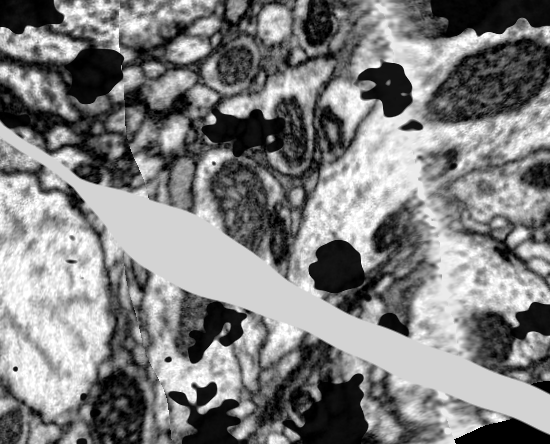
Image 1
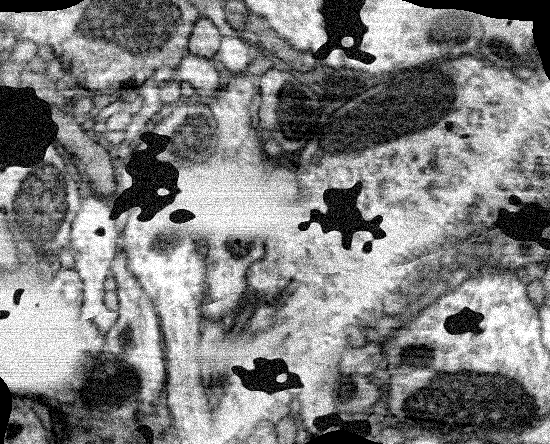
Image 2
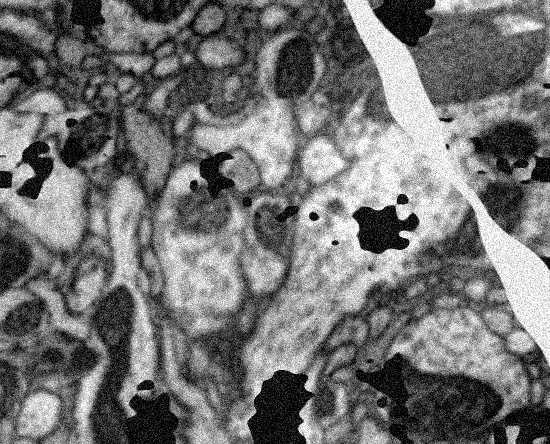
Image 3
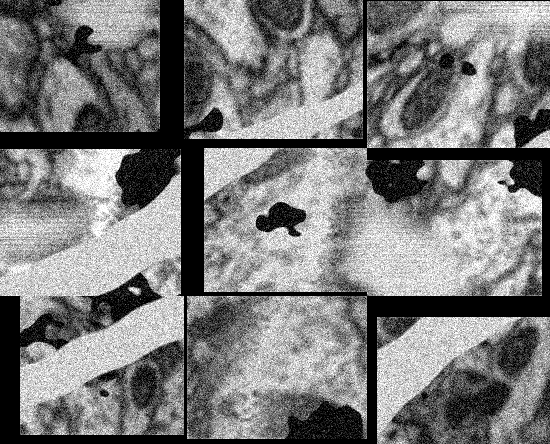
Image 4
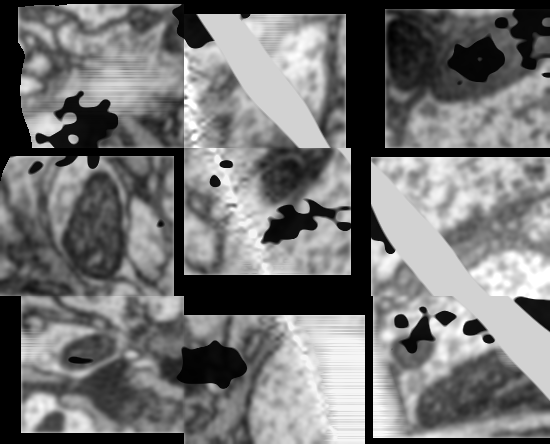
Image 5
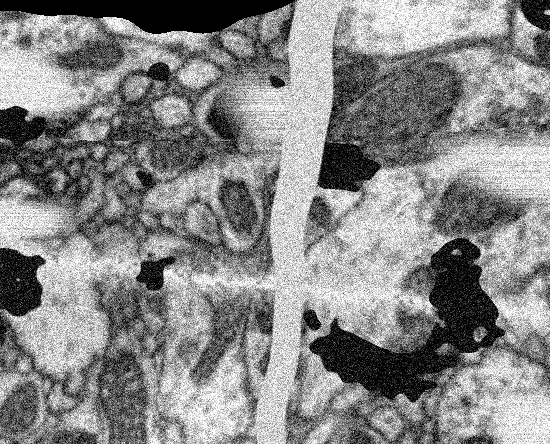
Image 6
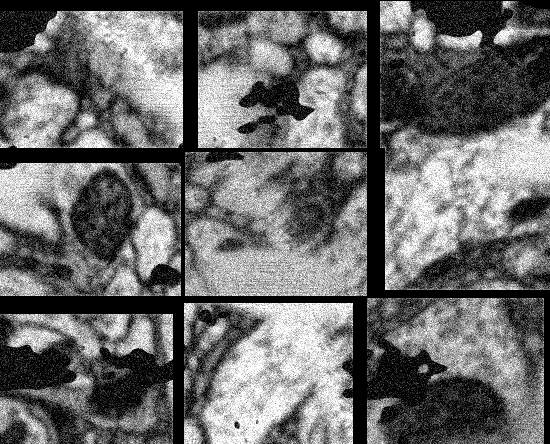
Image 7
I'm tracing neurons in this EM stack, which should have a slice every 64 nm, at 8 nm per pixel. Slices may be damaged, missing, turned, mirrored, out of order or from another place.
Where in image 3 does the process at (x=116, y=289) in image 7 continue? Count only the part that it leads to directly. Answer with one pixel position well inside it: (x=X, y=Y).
(x=85, y=291)

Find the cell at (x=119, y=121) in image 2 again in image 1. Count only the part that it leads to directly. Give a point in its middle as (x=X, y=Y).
(x=154, y=69)

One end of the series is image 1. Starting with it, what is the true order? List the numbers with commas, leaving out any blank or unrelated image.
1, 6, 3, 4, 2, 7, 5

